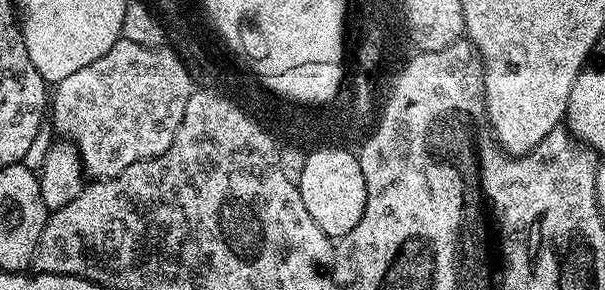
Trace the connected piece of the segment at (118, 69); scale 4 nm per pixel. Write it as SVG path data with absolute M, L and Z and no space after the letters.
M124 38L117 40L107 54L95 58L91 66L83 66L83 70L75 70L75 74L56 81L54 88L57 89L51 92L53 128L61 135L58 137L77 147L82 169L99 180L110 180L135 162L163 154L163 150L171 146L175 130L179 130L179 122L183 122L187 98L191 98L195 90L182 57L172 47L148 48Z

